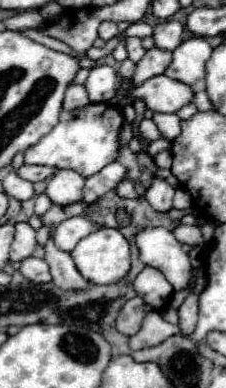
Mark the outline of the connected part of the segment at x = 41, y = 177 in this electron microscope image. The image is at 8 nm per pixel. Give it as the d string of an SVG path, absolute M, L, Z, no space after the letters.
M21 165L17 169L17 175L35 183L35 181L45 181L45 177L51 177L53 173L57 173L55 167L41 167L41 165Z

